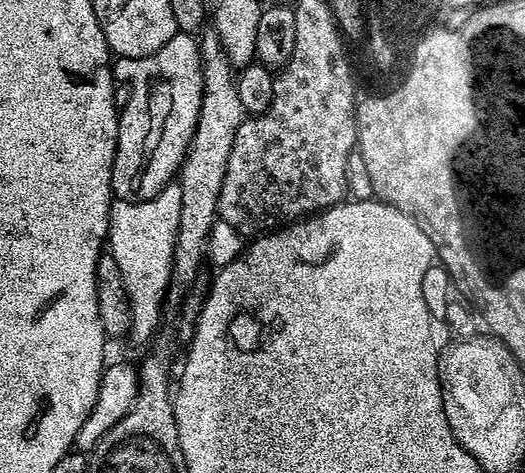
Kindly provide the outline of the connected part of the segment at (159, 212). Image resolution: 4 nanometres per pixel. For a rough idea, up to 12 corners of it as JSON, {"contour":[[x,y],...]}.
{"contour":[[180,184],[114,200],[107,251],[141,345],[163,314]]}

